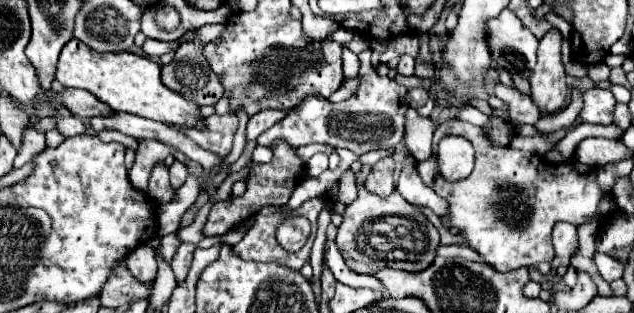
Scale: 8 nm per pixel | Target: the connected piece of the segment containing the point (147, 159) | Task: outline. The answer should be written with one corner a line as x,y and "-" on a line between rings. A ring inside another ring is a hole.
144,138
144,140
138,140
138,150
136,150
136,156
134,156
134,164
130,168
130,180
132,184
146,192
148,188
148,172
152,170
154,164
164,160
168,154
174,154
177,149
172,146
166,146
158,140
152,140
152,138

